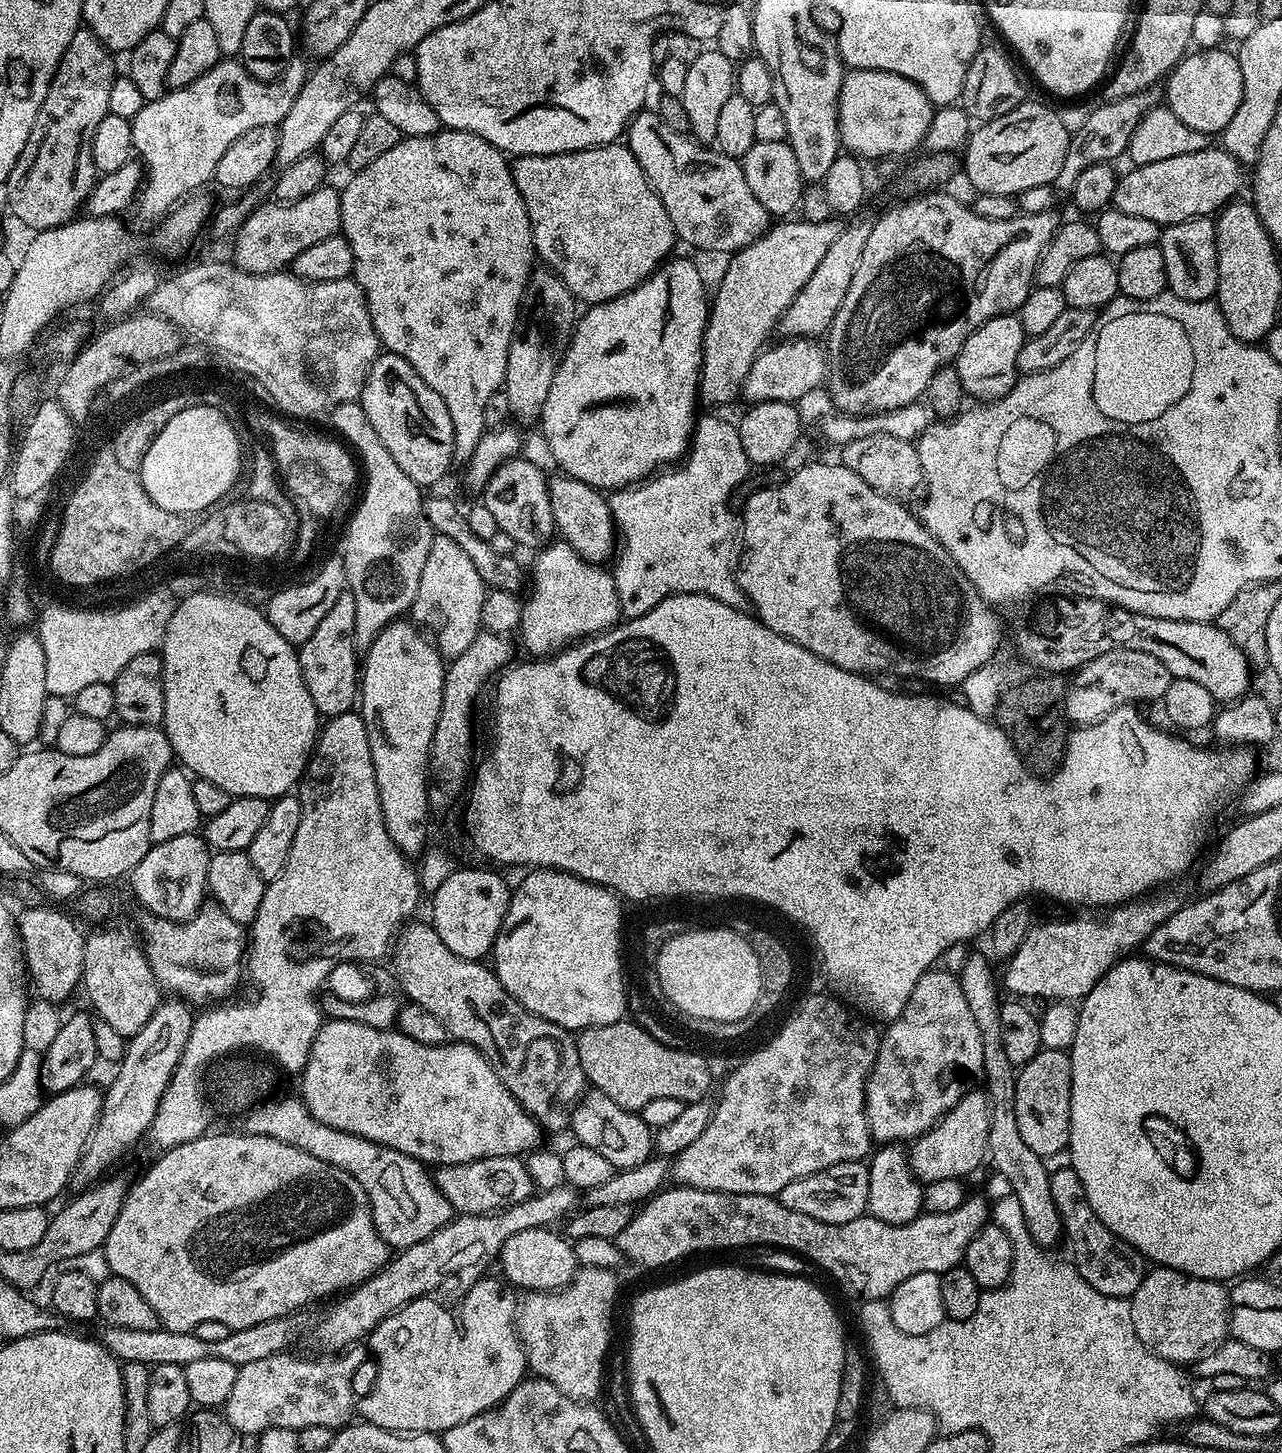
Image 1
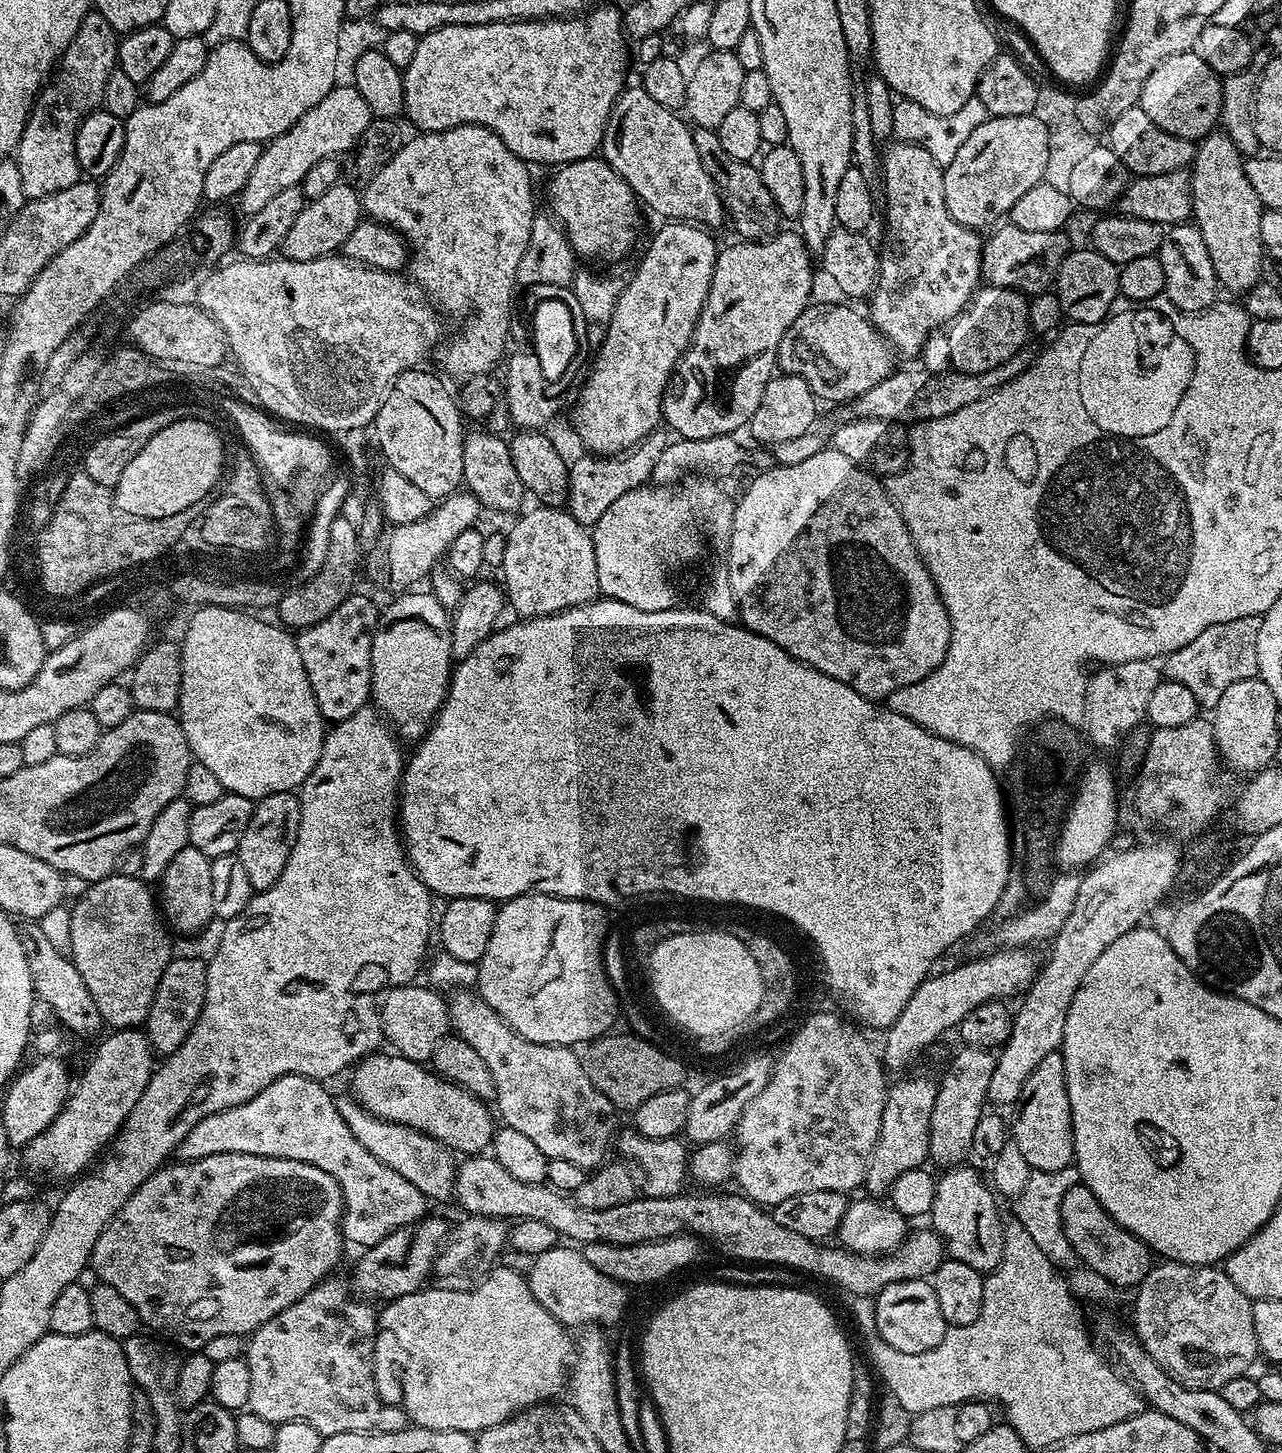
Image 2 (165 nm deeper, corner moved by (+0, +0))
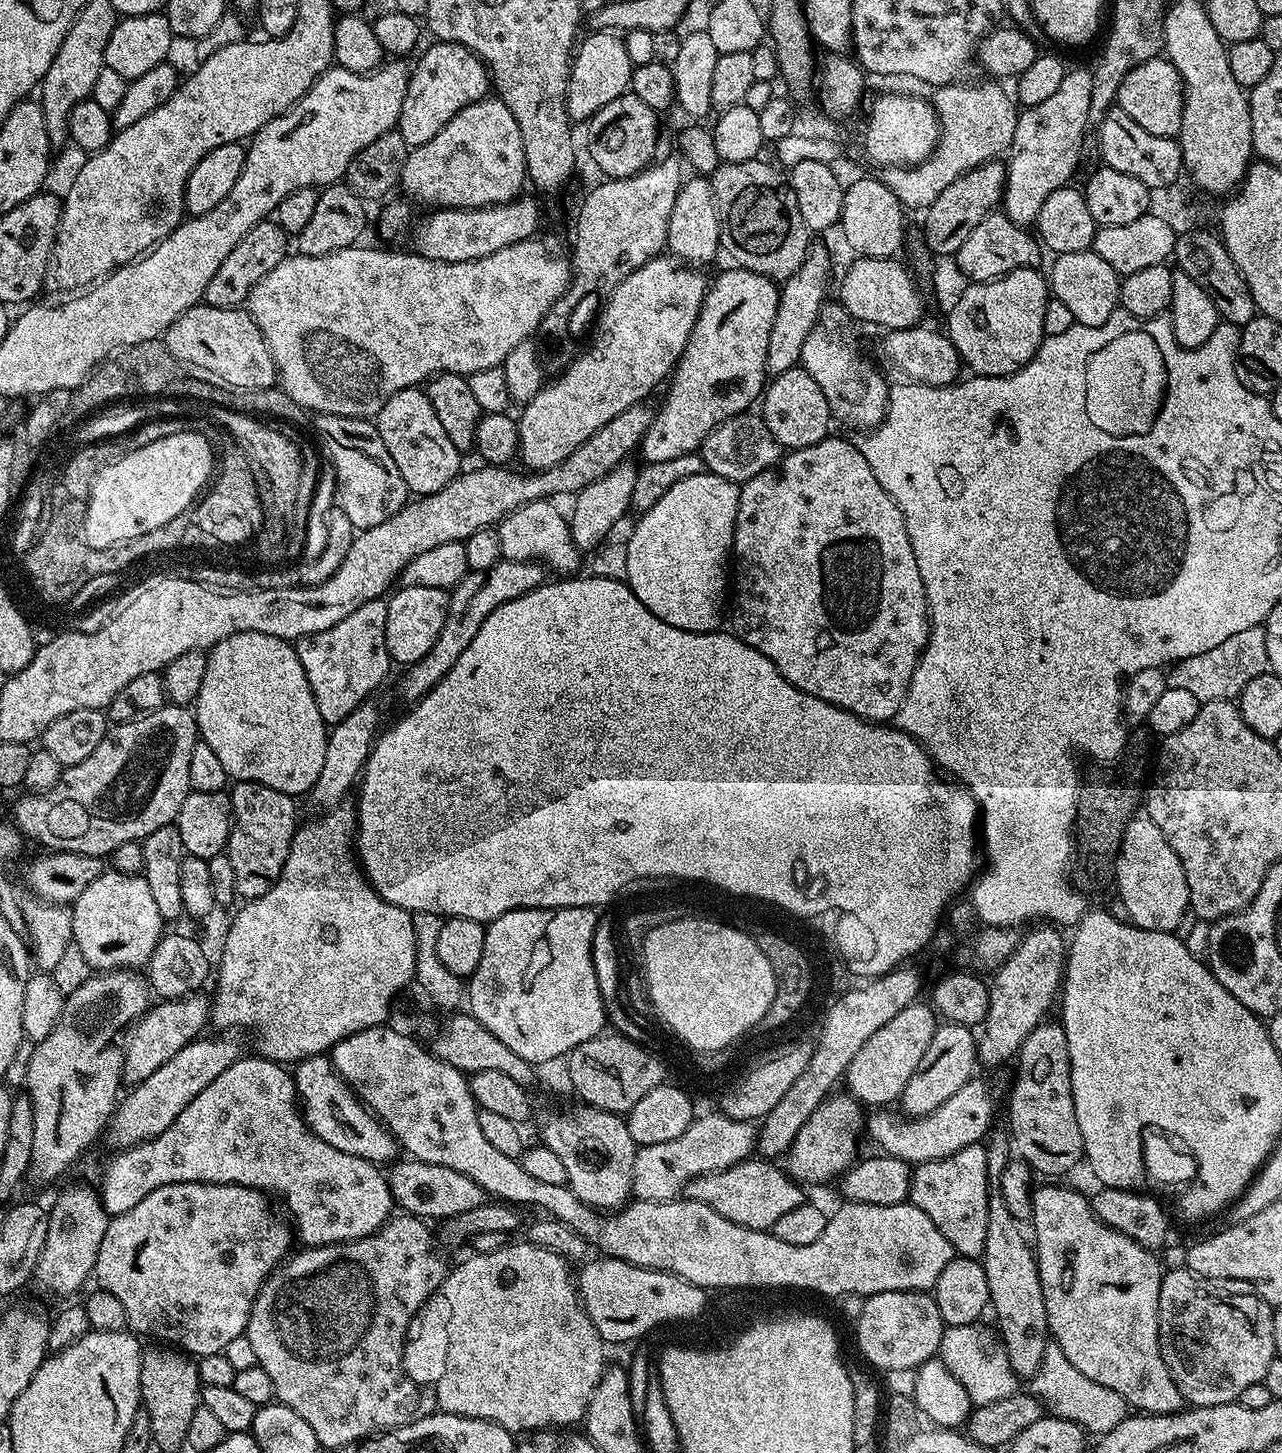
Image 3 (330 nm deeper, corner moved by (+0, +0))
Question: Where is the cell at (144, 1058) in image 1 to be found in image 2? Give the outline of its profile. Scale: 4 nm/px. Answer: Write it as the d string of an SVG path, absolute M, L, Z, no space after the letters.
M177 955L166 966L162 982L158 982L158 990L154 994L154 1002L150 1006L150 1014L146 1021L146 1035L157 1057L163 1058L178 1050L178 1046L186 1042L190 1030L194 1030L206 998L207 973L205 961L195 960L192 956Z

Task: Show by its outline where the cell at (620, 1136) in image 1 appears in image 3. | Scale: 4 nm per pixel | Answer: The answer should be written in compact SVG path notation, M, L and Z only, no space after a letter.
M749 1158L726 1170L694 1178L684 1188L683 1195L694 1202L702 1202L702 1206L710 1206L710 1210L722 1214L722 1218L730 1218L730 1222L738 1226L767 1232L782 1214L794 1210L794 1206L806 1200L805 1189L778 1164L771 1159Z

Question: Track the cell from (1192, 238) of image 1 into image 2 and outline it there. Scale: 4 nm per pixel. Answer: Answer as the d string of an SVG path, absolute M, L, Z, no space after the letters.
M1183 222L1171 225L1164 233L1164 241L1158 253L1162 262L1162 271L1166 274L1164 295L1168 297L1175 308L1180 312L1206 312L1217 303L1216 288L1218 281L1214 274L1214 262L1210 262L1210 250L1206 250L1206 241L1196 228L1195 223Z

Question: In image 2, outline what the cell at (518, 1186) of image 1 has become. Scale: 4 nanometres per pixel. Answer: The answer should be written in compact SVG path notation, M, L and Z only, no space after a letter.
M337 1095L335 1102L338 1114L342 1114L354 1138L358 1138L358 1142L362 1142L362 1146L366 1146L366 1150L370 1150L370 1154L378 1158L378 1162L390 1166L390 1170L398 1170L398 1174L402 1174L406 1182L418 1186L418 1190L422 1190L422 1194L427 1196L429 1201L451 1201L453 1199L456 1190L458 1160L443 1144L410 1126L380 1120L366 1111L351 1095Z

